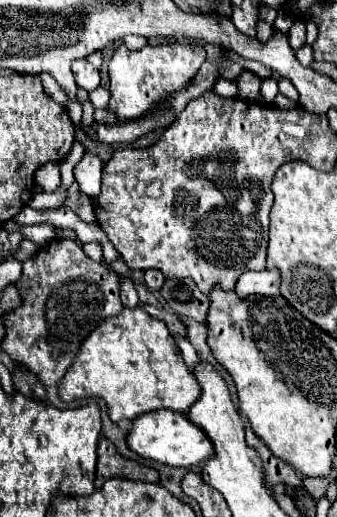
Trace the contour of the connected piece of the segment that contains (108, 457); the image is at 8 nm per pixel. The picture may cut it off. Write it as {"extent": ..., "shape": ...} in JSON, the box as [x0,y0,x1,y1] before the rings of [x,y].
{"extent":[96,438,158,482],"shape":[[[100,438],[98,442],[98,468],[96,468],[98,474],[104,476],[104,480],[110,480],[110,478],[128,478],[128,480],[142,480],[142,482],[158,482],[158,472],[154,468],[148,468],[148,466],[142,466],[138,462],[132,462],[132,460],[126,460],[122,458],[114,444],[108,440],[108,438]]]}

